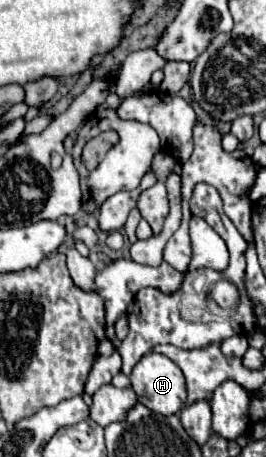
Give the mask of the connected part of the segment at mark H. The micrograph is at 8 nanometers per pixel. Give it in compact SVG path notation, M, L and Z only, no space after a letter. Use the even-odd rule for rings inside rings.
M159 353L145 355L145 359L141 359L137 367L133 367L129 377L131 377L131 387L137 393L137 401L149 407L153 413L169 417L187 405L187 385L185 385L183 371L165 355Z

